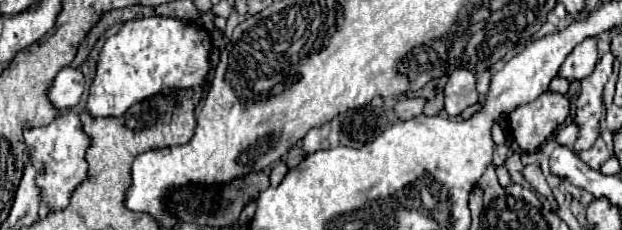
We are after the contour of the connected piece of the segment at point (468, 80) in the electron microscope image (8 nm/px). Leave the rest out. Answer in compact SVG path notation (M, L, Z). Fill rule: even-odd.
M458 68L450 74L450 80L444 88L444 110L448 116L460 116L468 106L478 102L478 92L474 88L474 74L466 68Z

